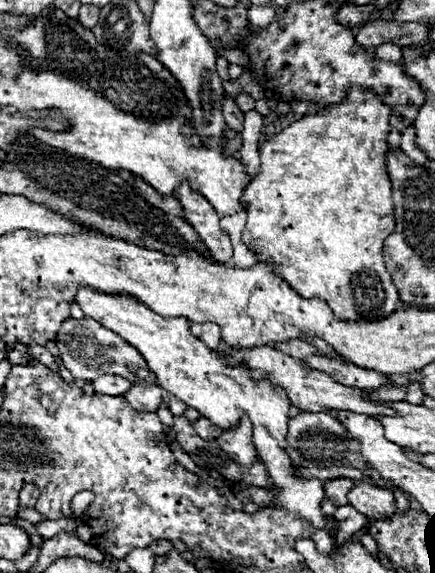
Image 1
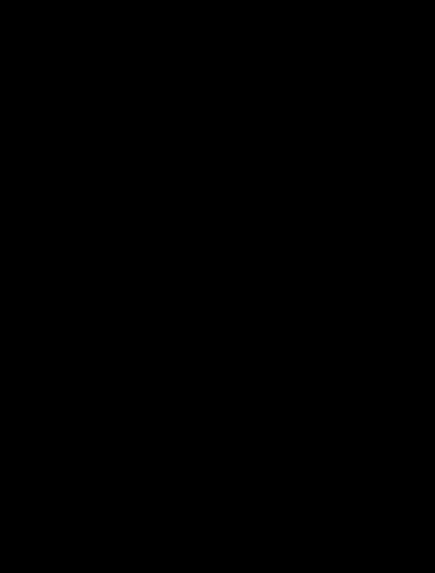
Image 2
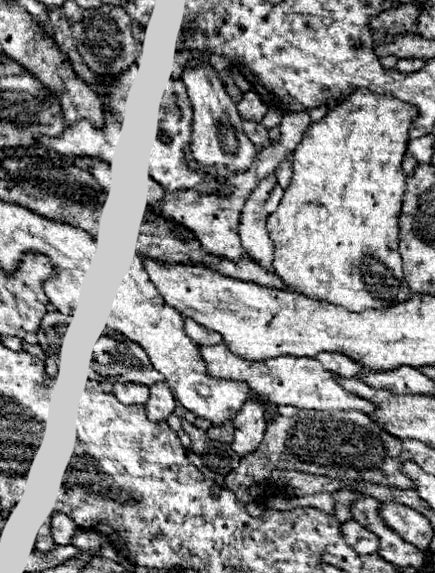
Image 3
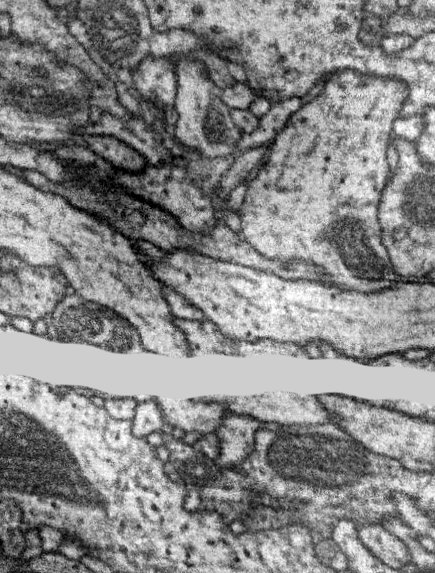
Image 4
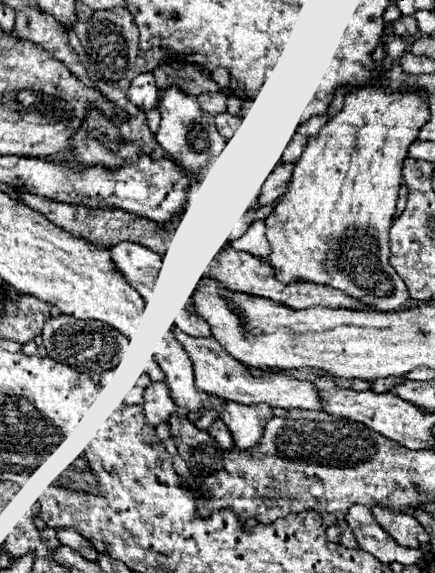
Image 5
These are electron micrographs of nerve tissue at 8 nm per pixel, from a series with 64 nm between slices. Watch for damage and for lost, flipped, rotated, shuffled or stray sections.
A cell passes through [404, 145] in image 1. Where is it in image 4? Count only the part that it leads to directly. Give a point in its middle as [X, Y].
[410, 128]

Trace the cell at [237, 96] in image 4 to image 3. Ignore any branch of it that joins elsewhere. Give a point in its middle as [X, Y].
[252, 107]

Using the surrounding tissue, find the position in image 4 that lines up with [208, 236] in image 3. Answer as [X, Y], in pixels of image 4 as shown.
[190, 215]

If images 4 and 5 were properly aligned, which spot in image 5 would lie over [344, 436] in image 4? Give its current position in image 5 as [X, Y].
[355, 421]

